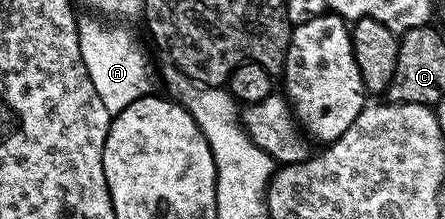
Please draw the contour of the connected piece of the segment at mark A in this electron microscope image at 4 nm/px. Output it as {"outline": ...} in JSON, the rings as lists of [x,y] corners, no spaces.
{"outline":[[[81,17],[78,22],[82,64],[86,64],[90,84],[94,84],[94,92],[98,92],[102,104],[106,104],[106,112],[115,116],[122,112],[122,108],[134,104],[134,100],[149,97],[153,93],[152,66],[130,31],[120,26],[107,26],[104,23],[107,21],[92,18]]]}

